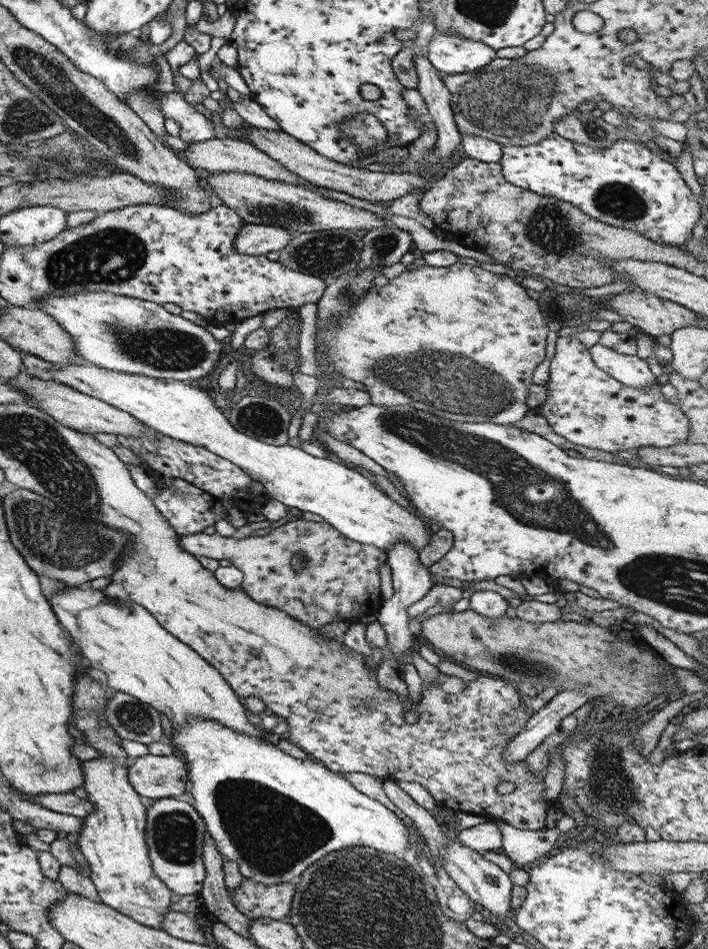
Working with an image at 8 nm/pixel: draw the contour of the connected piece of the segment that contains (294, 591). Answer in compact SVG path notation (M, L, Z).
M303 518L287 521L262 536L235 538L218 533L180 535L179 546L194 557L206 556L213 560L229 560L243 574L241 589L251 600L260 605L282 610L291 618L315 629L330 622L357 622L363 616L376 615L380 607L379 566L386 562L386 555L380 548L345 538L325 521L314 522Z

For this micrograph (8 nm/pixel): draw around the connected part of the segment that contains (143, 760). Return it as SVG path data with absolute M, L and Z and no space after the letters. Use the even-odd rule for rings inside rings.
M145 754L126 771L128 783L143 801L158 798L184 798L187 782L186 767L176 757Z

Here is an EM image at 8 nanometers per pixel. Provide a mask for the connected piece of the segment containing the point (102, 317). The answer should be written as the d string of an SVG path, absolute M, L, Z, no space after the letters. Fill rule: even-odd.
M94 291L75 295L48 295L38 301L38 308L52 316L69 333L76 356L105 370L192 383L209 376L223 356L220 340L208 333L205 327L197 326L182 316L173 315L154 302Z

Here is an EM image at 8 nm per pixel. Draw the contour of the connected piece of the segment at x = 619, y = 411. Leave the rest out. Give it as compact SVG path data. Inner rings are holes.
M576 334L561 336L555 340L555 354L548 366L548 380L544 384L545 401L535 411L545 418L555 434L563 436L565 440L569 440L577 446L595 448L595 450L603 450L603 452L619 452L619 450L635 452L642 447L665 448L685 443L690 427L689 421L677 405L665 401L659 391L660 385L658 381L655 381L650 389L625 386L600 368L595 367L588 349L579 342Z

